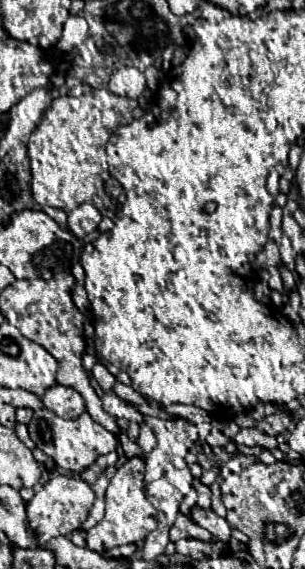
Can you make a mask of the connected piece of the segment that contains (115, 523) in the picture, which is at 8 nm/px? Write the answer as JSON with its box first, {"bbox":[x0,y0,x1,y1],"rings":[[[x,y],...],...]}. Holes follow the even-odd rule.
{"bbox":[85,457,157,553],"rings":[[[133,457],[125,465],[121,465],[107,489],[107,513],[101,523],[87,530],[85,538],[89,549],[101,553],[106,549],[113,549],[119,545],[135,543],[143,539],[149,531],[157,527],[157,509],[145,497],[145,481],[143,481],[145,461],[143,457]],[[99,546],[100,548],[96,548]]]}

